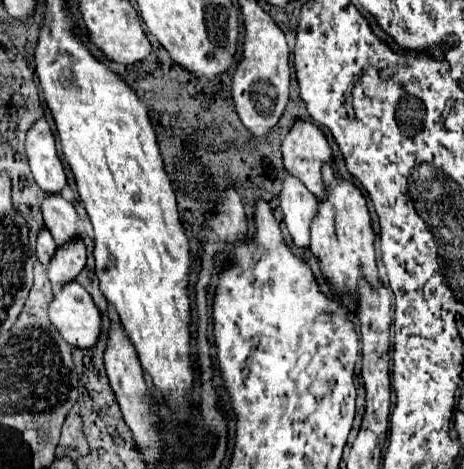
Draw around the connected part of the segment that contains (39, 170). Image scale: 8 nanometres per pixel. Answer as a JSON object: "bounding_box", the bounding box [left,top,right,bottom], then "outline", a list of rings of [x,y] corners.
{"bounding_box":[25,118,67,194],"outline":[[[45,118],[37,120],[31,126],[31,132],[27,132],[25,150],[27,150],[31,174],[39,184],[39,188],[47,194],[61,194],[63,188],[67,186],[67,176],[57,156],[57,146],[51,126],[47,124]]]}

